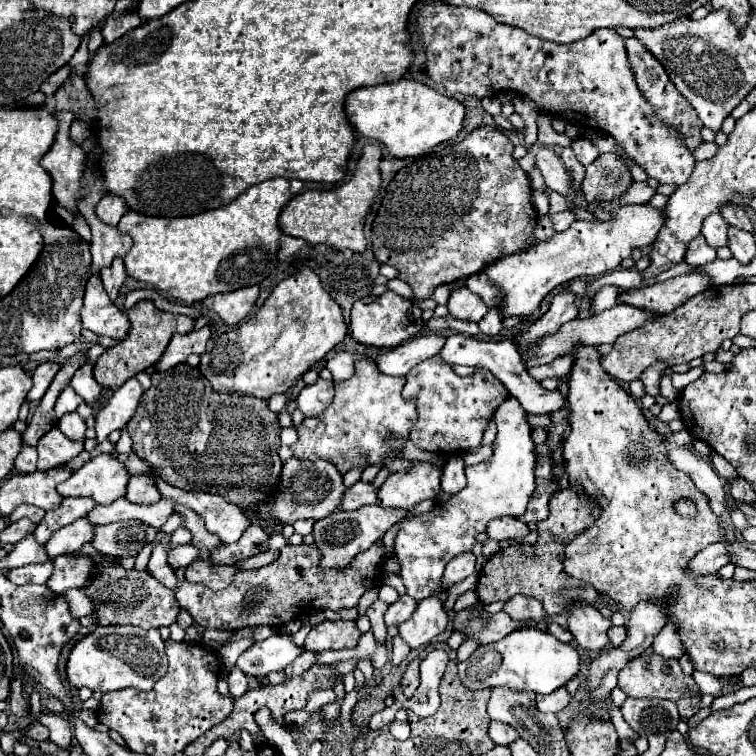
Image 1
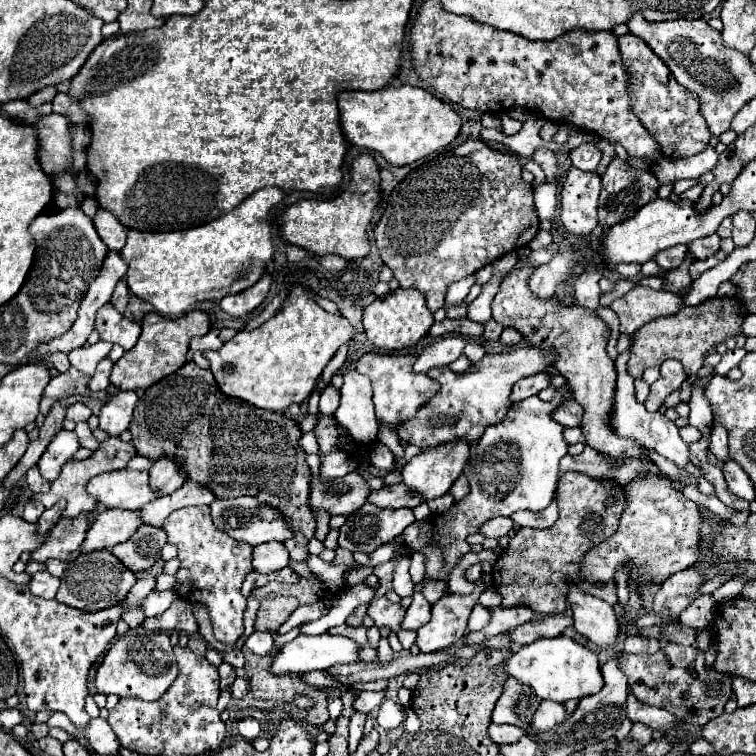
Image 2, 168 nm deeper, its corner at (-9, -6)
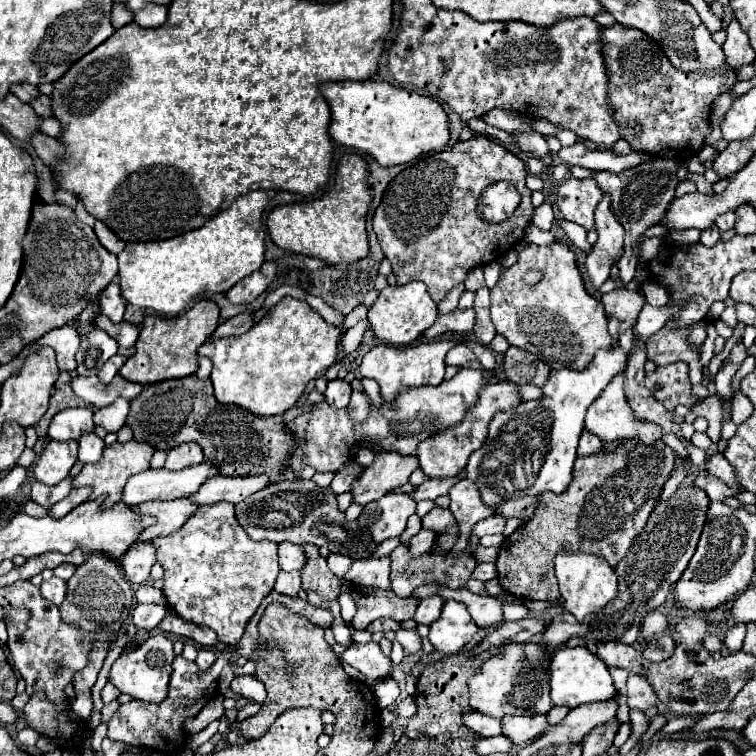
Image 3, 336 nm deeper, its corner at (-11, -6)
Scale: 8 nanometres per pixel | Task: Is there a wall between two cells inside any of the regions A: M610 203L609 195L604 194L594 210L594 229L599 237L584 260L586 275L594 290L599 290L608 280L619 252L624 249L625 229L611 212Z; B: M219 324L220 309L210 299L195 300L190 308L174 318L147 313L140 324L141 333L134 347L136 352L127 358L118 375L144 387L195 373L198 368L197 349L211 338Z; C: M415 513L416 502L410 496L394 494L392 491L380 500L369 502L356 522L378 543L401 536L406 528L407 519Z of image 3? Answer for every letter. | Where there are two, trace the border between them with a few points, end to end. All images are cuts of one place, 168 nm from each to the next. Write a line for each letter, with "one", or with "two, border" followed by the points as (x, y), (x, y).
A: one
B: one
C: one

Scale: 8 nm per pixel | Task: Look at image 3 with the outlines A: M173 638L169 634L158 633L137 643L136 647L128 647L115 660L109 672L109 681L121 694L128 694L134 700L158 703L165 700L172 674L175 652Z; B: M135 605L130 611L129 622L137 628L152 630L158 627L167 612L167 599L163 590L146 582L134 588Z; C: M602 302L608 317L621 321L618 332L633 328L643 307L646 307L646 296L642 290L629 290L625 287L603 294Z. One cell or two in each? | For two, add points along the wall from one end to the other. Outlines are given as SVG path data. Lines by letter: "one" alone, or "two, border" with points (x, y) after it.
A: one
B: two, border (135, 602), (158, 603), (166, 607)
C: one

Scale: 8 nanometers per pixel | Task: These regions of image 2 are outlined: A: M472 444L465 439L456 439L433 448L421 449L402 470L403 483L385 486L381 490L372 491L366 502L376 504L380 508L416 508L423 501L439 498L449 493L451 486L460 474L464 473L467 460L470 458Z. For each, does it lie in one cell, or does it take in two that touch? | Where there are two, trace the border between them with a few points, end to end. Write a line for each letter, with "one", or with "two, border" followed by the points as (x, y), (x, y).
A: two, border (403, 483), (411, 490), (416, 491), (424, 500)

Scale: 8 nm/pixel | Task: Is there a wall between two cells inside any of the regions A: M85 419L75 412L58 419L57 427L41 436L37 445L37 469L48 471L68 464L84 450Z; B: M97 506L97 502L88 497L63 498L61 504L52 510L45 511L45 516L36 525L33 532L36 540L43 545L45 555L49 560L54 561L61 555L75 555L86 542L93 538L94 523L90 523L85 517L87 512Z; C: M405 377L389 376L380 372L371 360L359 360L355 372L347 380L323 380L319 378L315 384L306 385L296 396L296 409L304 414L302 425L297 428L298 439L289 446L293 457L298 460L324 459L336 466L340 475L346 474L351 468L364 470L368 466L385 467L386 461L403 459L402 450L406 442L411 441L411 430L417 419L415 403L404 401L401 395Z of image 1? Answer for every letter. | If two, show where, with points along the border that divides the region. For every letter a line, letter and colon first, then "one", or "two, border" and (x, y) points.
A: two, border (57, 426), (66, 436), (83, 441)
B: two, border (84, 517), (79, 517), (57, 529), (43, 545)
C: two, border (332, 380), (331, 401), (318, 415), (305, 418)

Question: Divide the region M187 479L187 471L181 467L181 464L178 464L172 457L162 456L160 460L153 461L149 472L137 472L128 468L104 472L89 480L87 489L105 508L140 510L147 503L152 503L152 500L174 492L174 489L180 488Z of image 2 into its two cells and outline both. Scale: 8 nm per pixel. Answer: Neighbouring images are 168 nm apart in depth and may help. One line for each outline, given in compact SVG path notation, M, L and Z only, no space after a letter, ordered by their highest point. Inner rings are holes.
M162 456L160 460L153 461L149 469L149 479L150 485L163 496L180 488L188 479L188 474L175 459Z
M128 468L94 476L87 489L108 509L140 510L160 497L160 493L150 485L149 472Z

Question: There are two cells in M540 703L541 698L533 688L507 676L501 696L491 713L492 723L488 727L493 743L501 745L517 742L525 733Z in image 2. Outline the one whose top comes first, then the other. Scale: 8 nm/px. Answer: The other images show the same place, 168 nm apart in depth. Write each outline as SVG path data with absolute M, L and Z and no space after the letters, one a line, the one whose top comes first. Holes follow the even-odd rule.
M507 676L501 696L491 713L491 722L518 726L525 730L540 703L541 698L535 694L533 688Z
M491 723L488 727L488 733L490 739L493 739L493 743L501 745L517 742L525 730L518 726Z

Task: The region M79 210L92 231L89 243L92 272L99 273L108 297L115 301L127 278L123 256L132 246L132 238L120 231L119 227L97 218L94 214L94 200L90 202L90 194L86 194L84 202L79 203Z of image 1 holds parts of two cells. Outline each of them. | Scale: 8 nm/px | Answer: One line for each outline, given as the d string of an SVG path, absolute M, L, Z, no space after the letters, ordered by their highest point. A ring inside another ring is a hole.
M86 194L84 202L79 203L79 210L92 231L89 243L92 272L100 273L104 266L110 266L113 258L123 257L128 253L133 243L132 238L120 231L119 227L97 218L94 214L94 200L90 202L90 194Z
M123 257L113 258L110 266L100 269L100 279L102 279L104 289L110 300L115 301L120 293L120 288L127 278Z

